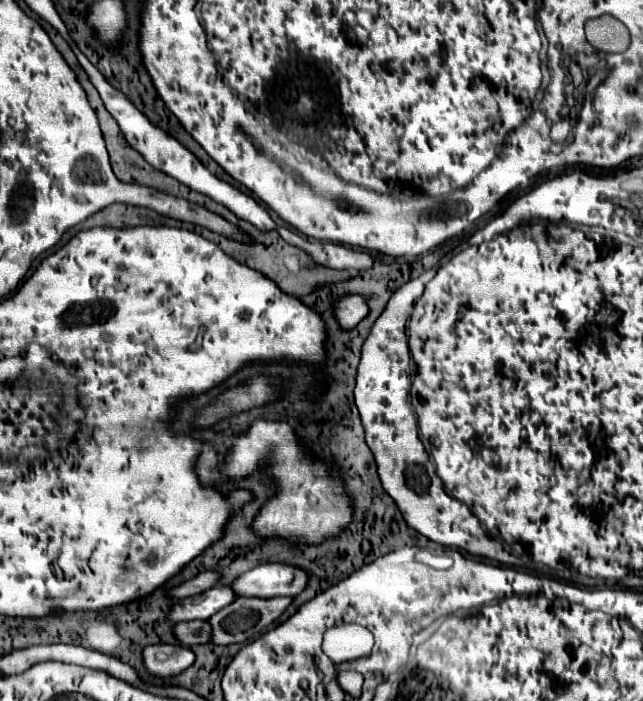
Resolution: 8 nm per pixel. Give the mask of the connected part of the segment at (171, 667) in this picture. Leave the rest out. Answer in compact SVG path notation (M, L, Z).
M156 644L144 648L144 666L148 672L166 678L192 666L196 654L184 644Z

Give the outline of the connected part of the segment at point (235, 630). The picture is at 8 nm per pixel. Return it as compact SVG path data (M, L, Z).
M276 596L276 598L238 598L230 608L224 608L222 612L214 614L210 618L210 624L214 628L214 644L242 644L248 640L258 638L258 632L264 632L288 606L292 604L292 598L288 596Z

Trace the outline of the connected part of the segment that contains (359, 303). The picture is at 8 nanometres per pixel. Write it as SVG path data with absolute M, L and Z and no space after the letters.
M344 296L336 302L336 318L346 330L354 328L366 314L368 314L368 306L362 296Z

